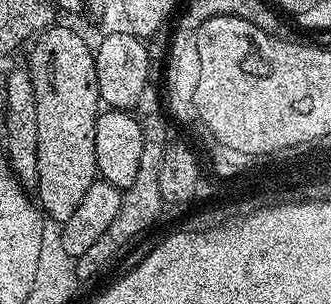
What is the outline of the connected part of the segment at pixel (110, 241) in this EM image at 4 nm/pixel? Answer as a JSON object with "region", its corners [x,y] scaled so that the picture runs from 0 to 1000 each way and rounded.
{"region":[[[508,388],[450,391],[444,398],[444,438],[429,438],[429,490],[423,553],[414,556],[414,582],[402,609],[390,609],[372,628],[372,658],[366,661],[366,691],[353,714],[329,737],[329,753],[293,780],[293,796],[272,819],[257,819],[233,845],[227,891],[242,921],[287,918],[347,849],[356,855],[423,783],[417,776],[429,760],[444,760],[480,720],[480,704],[498,691],[498,671],[486,648],[486,559],[489,533],[498,523],[498,490],[517,464],[511,447]]]}

